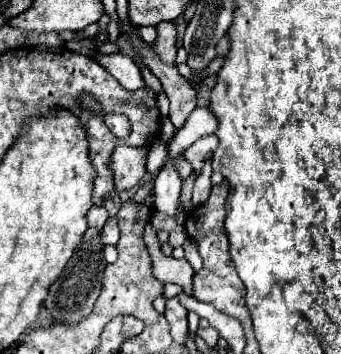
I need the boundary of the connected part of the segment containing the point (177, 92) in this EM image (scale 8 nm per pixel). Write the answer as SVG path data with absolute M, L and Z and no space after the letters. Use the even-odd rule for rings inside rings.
M132 35L132 47L136 47L140 51L144 65L160 79L160 83L170 99L168 117L176 129L182 129L188 115L196 107L196 97L194 97L194 91L190 89L190 83L178 73L176 65L162 65L162 61L154 61L154 57L150 57L150 47L138 35Z

